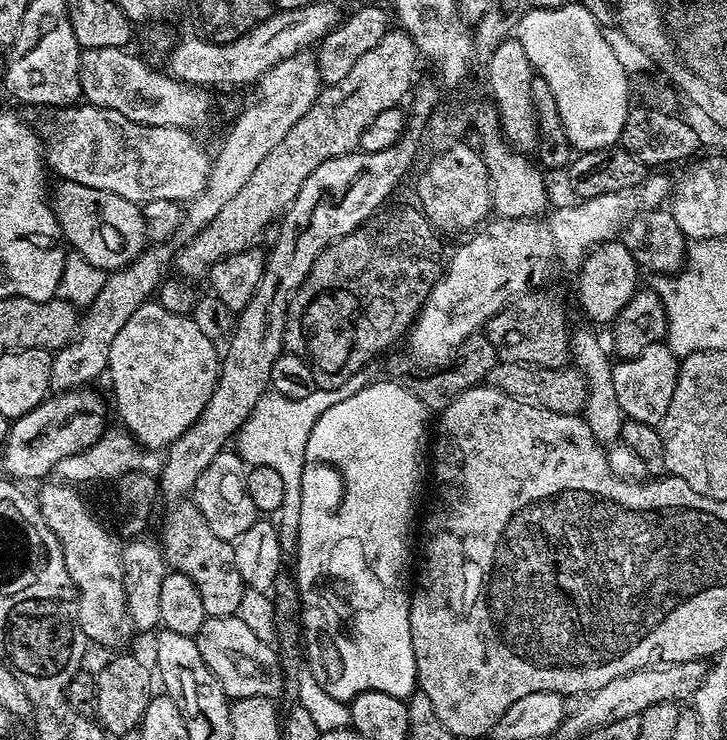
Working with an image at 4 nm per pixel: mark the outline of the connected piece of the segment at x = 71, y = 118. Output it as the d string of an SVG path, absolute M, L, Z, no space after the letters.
M87 102L79 106L60 106L49 112L52 113L44 124L44 132L42 128L42 143L47 167L51 171L53 168L60 180L94 186L94 190L110 190L110 194L118 194L118 198L126 198L126 202L141 206L146 202L158 202L158 198L187 202L202 194L208 185L212 160L189 129L146 126L126 118L126 114L118 114L118 110L106 110Z

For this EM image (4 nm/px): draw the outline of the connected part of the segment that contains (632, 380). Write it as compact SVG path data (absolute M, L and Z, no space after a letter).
M664 342L646 346L646 350L642 350L642 354L634 358L621 359L613 363L614 394L625 417L634 422L659 426L662 418L666 418L666 410L670 410L670 398L674 398L674 386L678 382L679 369L680 360Z

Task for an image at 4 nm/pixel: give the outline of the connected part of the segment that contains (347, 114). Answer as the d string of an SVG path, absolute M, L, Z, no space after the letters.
M389 30L378 46L366 50L366 54L354 62L350 74L346 74L342 82L321 87L314 106L310 106L310 110L290 126L286 138L282 138L282 142L278 142L278 146L258 162L246 186L242 186L242 190L238 190L238 194L218 210L215 218L199 234L187 241L188 245L181 252L179 249L175 253L175 271L180 271L177 273L185 280L197 282L203 276L205 279L218 261L249 251L255 245L252 243L256 235L266 231L272 223L273 227L283 217L294 198L298 198L302 182L306 182L322 162L357 151L362 134L366 134L366 126L370 126L382 110L405 103L417 79L416 60L418 53L411 37L403 30Z

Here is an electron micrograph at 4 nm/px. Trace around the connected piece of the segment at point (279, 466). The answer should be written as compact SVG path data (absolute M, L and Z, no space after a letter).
M361 370L346 382L342 382L342 386L330 389L316 388L306 398L297 400L269 391L254 406L254 410L234 437L235 451L245 465L270 466L270 470L278 470L278 474L282 478L282 486L285 488L286 494L282 497L276 529L278 530L278 542L286 554L295 553L298 546L306 442L310 442L310 432L314 430L314 422L318 422L318 418L322 418L322 414L326 414L326 410L330 410L330 406L351 398L353 394L358 394L358 390L373 383L374 376L371 376L370 373L371 371Z

